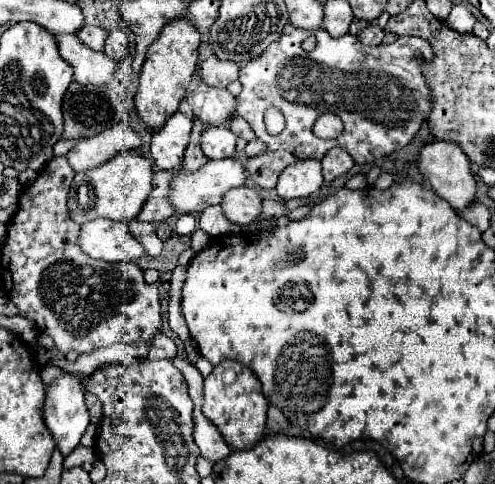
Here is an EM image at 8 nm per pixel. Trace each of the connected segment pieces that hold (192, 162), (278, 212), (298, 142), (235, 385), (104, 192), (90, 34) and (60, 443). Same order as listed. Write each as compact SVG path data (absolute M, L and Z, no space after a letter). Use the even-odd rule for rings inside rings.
M194 118L194 130L192 130L192 138L190 138L190 144L184 152L184 160L182 160L182 170L184 172L196 172L200 170L208 158L200 152L200 136L204 132L204 124L200 124L196 118Z
M264 200L264 204L262 204L262 216L264 216L264 220L280 218L284 214L288 214L288 210L286 210L282 200Z
M286 24L280 40L260 60L250 60L240 68L242 96L236 98L236 114L254 128L268 150L284 146L296 158L322 160L328 150L340 146L350 152L356 164L364 166L364 162L374 162L410 144L432 110L430 88L424 82L418 54L424 54L426 60L432 58L432 46L418 36L404 36L392 44L364 46L352 34L332 38L324 28L302 30ZM308 36L318 40L310 52L302 48ZM270 104L278 106L286 116L286 126L278 136L270 136L264 128L264 110ZM326 112L340 116L344 122L342 134L334 140L322 140L312 134L312 124Z
M224 360L212 374L204 380L204 404L202 414L212 422L222 434L224 442L232 450L250 450L266 432L266 410L268 402L262 394L260 380L240 362Z
M126 152L112 158L108 164L94 168L92 172L78 172L72 180L72 188L68 194L68 210L70 218L76 224L84 224L96 218L110 218L118 222L132 222L148 194L152 192L152 164L142 152Z
M84 26L82 30L78 30L78 36L88 48L104 50L104 40L106 40L108 32L104 28L98 28L98 26Z
M62 372L46 388L46 396L44 396L44 424L46 424L48 432L52 434L58 450L64 456L70 454L80 444L80 438L82 438L82 434L86 432L86 428L90 424L90 416L88 416L84 394L86 394L86 390L84 390L82 382L76 376L68 374L68 372Z

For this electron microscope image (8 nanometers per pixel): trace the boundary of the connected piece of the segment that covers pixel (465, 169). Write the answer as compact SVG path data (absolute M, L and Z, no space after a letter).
M432 140L420 148L420 158L416 162L418 172L432 184L432 190L450 202L454 210L464 210L474 202L476 194L476 180L470 174L470 162L462 152L460 144L450 140Z

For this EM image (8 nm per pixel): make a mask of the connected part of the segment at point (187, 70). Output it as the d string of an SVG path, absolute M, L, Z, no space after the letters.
M178 18L164 24L160 36L148 48L138 78L136 108L140 118L152 128L152 134L168 120L168 116L172 116L178 110L180 100L190 90L190 82L198 66L198 48L202 44L202 38L204 36L198 32L198 28L194 28L190 20Z

